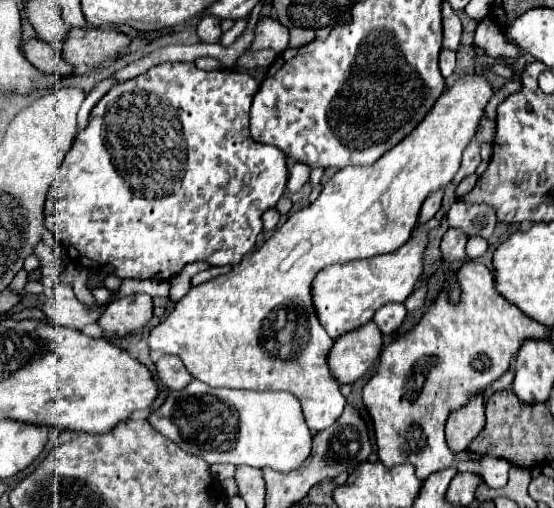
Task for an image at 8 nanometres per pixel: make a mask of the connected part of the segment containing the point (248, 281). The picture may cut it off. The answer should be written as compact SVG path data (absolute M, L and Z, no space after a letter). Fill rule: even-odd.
M461 75L453 87L445 89L433 105L433 111L407 135L397 147L389 149L377 163L367 167L345 167L323 187L315 203L293 213L257 251L231 269L231 273L215 277L191 291L175 303L173 311L151 329L149 347L157 353L181 357L187 371L211 387L241 387L255 391L289 391L303 407L305 421L313 433L335 423L345 407L345 399L337 381L329 375L327 353L333 339L319 325L311 303L311 281L329 265L369 259L393 253L407 243L415 225L419 207L433 191L443 189L461 165L463 149L477 135L483 109L493 97L493 85L479 75Z

